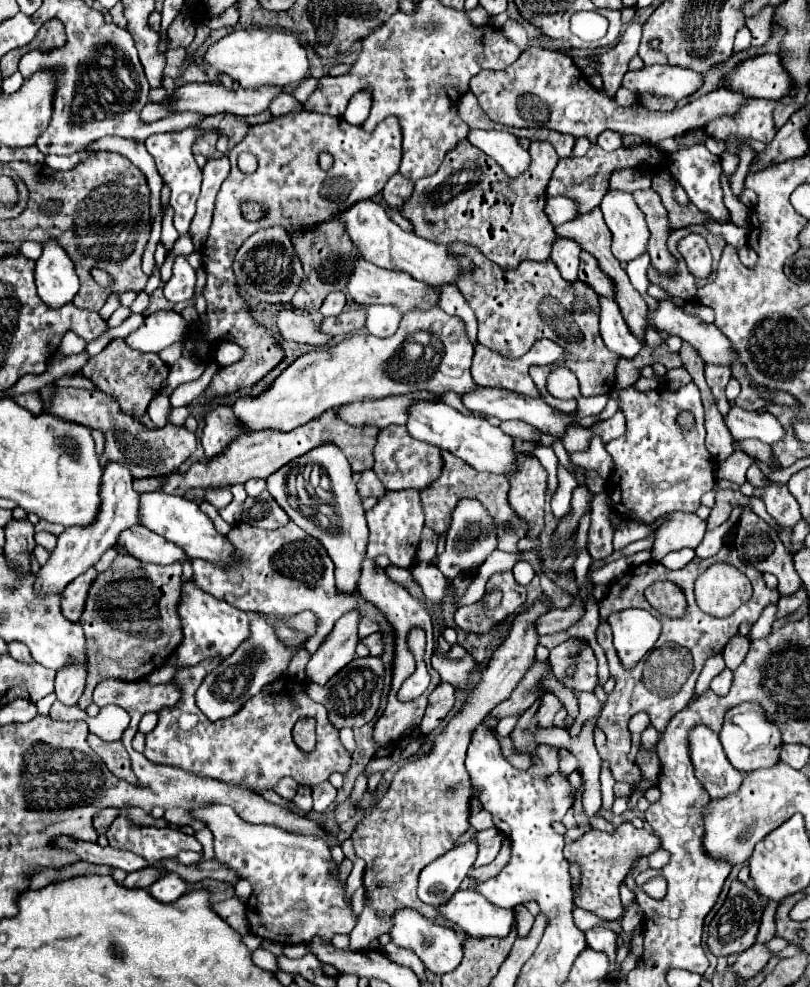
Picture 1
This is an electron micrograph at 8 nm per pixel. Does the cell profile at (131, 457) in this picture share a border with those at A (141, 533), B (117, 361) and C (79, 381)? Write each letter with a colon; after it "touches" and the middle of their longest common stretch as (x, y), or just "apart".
A: apart
B: touches (118, 404)
C: touches (75, 387)

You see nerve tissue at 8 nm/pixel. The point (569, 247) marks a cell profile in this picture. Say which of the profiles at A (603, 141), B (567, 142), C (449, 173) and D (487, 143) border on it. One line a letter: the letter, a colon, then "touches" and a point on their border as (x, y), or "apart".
A: apart
B: apart
C: touches (551, 246)
D: apart

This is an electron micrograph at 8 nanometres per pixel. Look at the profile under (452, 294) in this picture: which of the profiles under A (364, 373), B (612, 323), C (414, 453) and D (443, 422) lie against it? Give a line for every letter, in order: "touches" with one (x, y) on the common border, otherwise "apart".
A: touches (462, 322)
B: apart
C: apart
D: apart

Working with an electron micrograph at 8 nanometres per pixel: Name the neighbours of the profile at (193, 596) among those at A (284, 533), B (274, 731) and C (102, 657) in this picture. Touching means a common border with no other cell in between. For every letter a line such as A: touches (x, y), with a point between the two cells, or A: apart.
A: touches (219, 598)
B: touches (196, 663)
C: touches (178, 617)

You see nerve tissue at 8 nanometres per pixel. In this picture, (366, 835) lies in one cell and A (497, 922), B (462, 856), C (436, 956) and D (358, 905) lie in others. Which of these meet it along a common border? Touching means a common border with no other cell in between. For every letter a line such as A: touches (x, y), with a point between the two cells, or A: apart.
A: touches (440, 917)
B: touches (419, 874)
C: touches (417, 911)
D: touches (366, 900)

